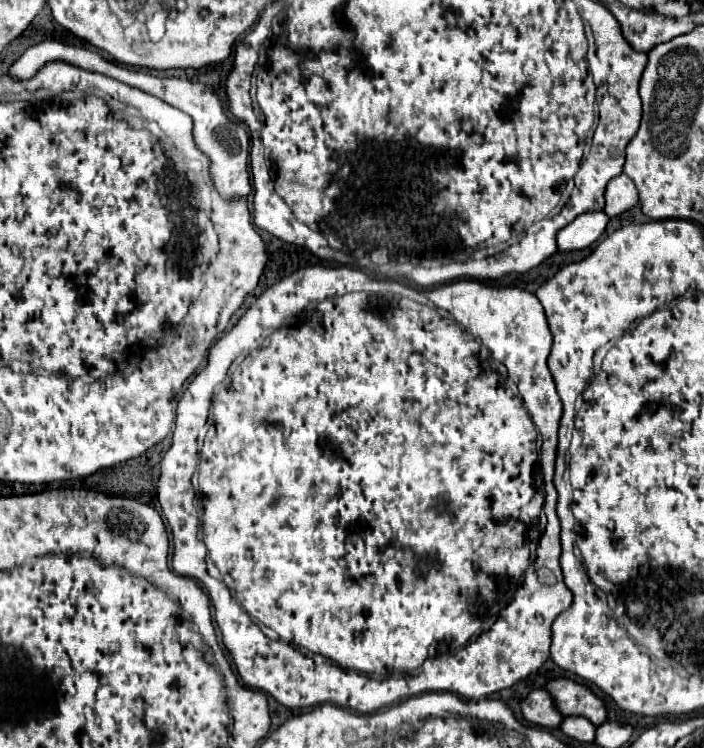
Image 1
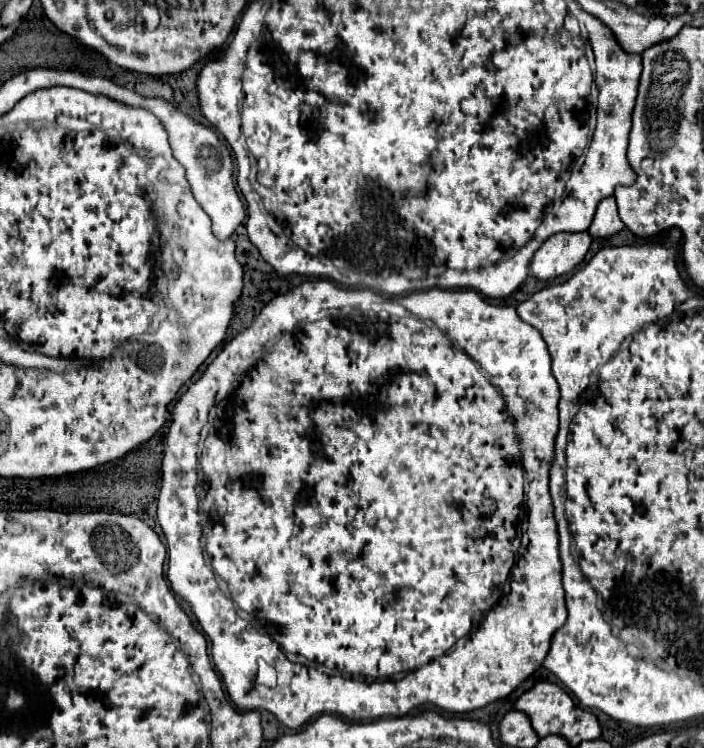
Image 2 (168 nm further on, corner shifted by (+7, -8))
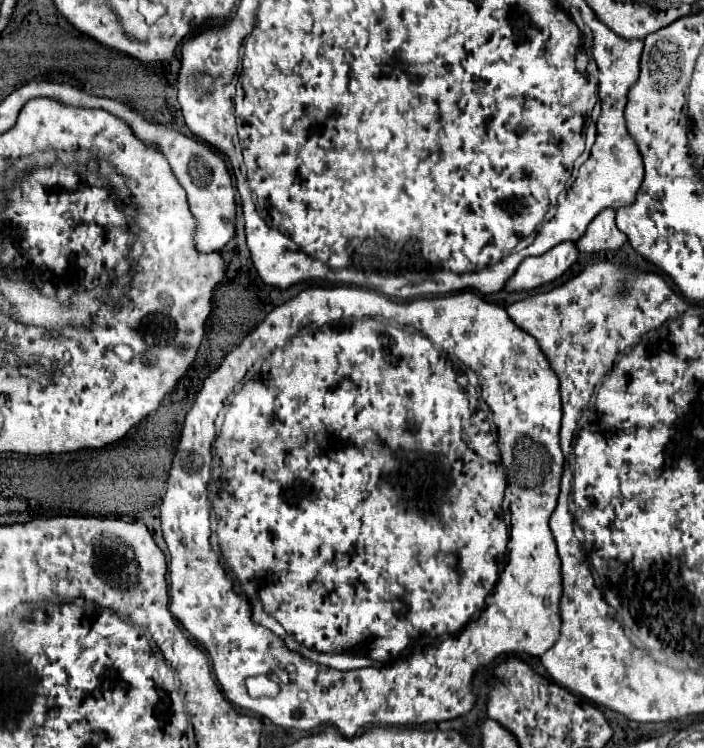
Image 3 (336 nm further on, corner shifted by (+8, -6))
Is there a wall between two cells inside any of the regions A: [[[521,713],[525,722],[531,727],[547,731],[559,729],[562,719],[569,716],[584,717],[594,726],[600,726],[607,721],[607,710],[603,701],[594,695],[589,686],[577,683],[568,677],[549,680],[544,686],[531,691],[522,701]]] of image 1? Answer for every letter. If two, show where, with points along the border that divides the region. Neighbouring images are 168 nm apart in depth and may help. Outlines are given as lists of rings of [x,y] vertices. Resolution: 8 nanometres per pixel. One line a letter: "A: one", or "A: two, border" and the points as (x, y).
A: two, border (544, 686), (553, 705), (563, 717)

